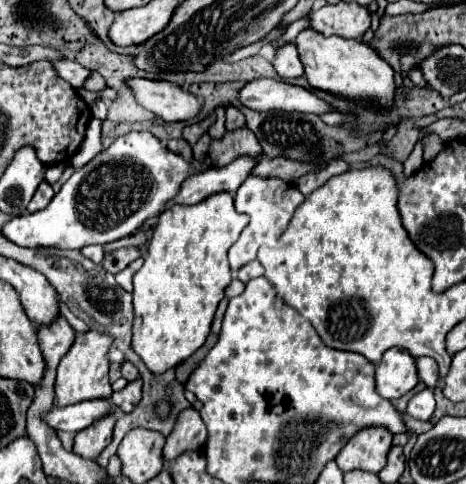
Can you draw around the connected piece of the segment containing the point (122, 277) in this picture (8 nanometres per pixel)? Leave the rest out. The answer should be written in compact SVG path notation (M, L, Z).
M144 259L132 261L124 271L120 271L120 273L116 275L116 283L118 283L124 291L132 291L132 277L134 277L134 273L142 267L142 261L144 261Z

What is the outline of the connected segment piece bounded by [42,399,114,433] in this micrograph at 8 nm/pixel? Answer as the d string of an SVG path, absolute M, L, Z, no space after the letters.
M94 399L88 403L76 403L68 407L52 407L48 413L42 415L42 419L48 423L48 427L56 431L82 431L90 427L96 419L112 413L114 407L110 407L104 399Z

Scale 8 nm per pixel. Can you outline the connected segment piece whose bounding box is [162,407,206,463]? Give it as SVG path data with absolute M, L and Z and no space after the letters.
M186 409L180 413L174 431L170 433L170 437L166 439L162 457L166 463L174 461L176 457L180 457L186 451L198 451L202 449L206 441L206 427L204 421L200 419L196 409Z

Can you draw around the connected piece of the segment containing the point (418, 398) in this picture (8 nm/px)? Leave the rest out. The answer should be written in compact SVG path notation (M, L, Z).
M424 389L420 391L418 395L414 395L408 403L408 411L406 411L410 417L414 419L422 419L422 421L428 421L434 413L434 393L430 389Z

